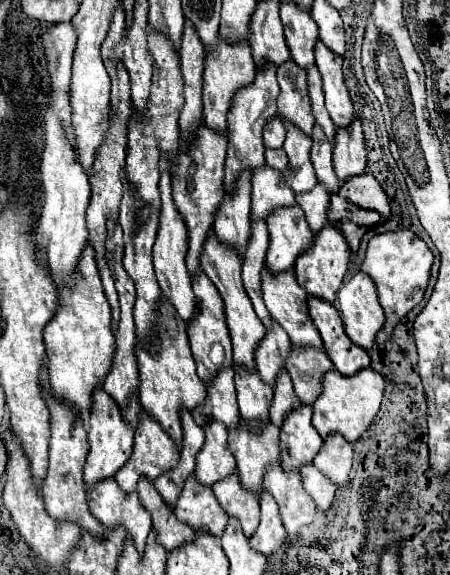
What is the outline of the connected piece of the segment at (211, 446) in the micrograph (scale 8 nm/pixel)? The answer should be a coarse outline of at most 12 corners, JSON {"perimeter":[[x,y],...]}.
{"perimeter":[[203,423],[195,475],[205,485],[231,475],[227,427]]}

